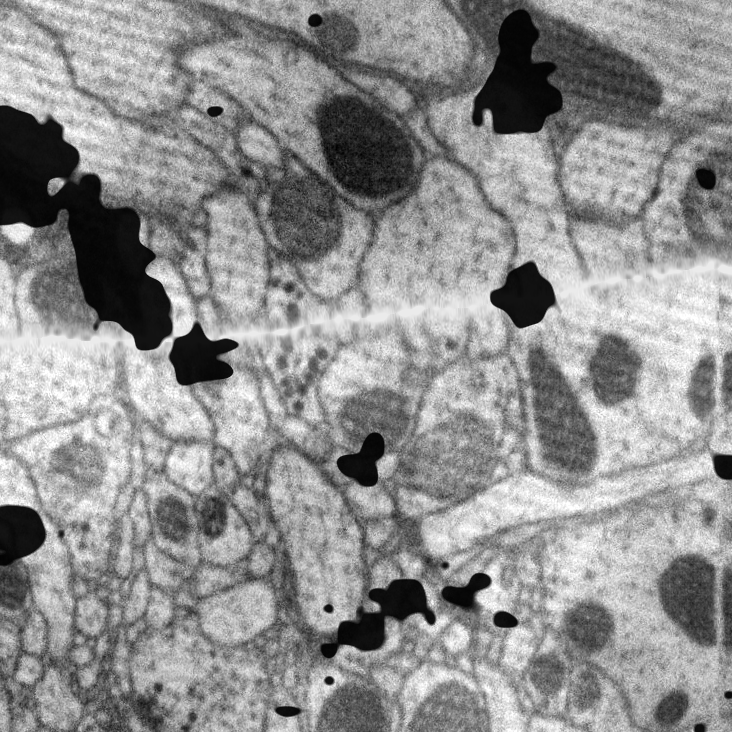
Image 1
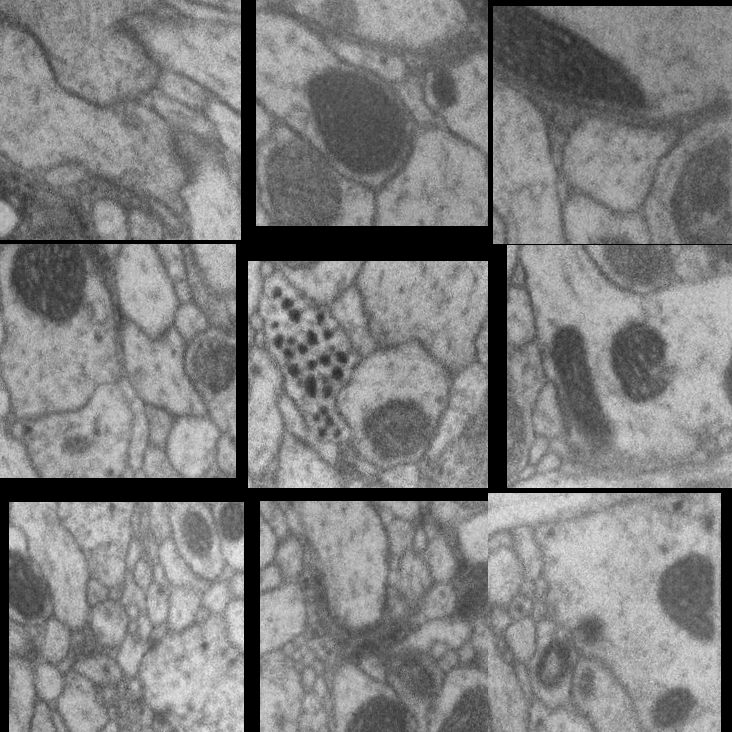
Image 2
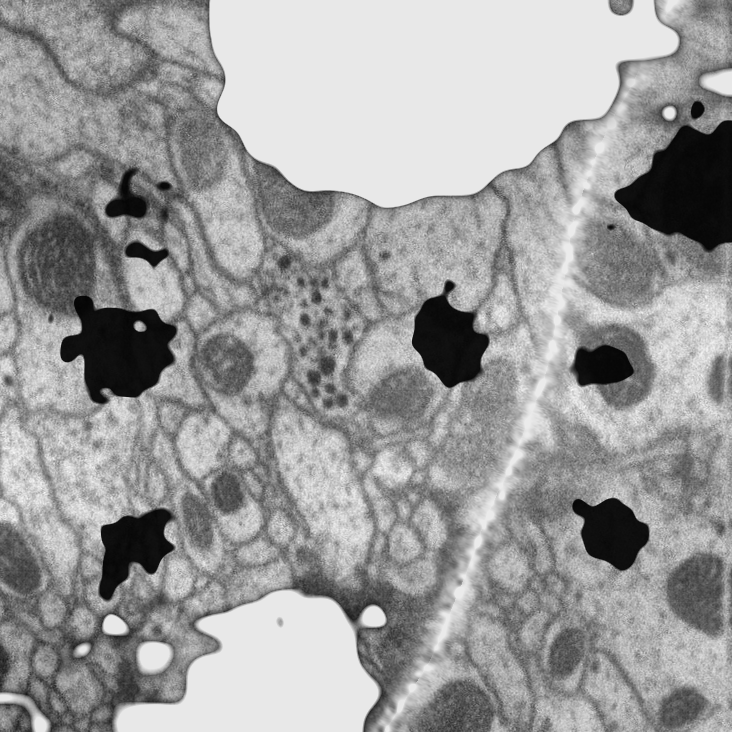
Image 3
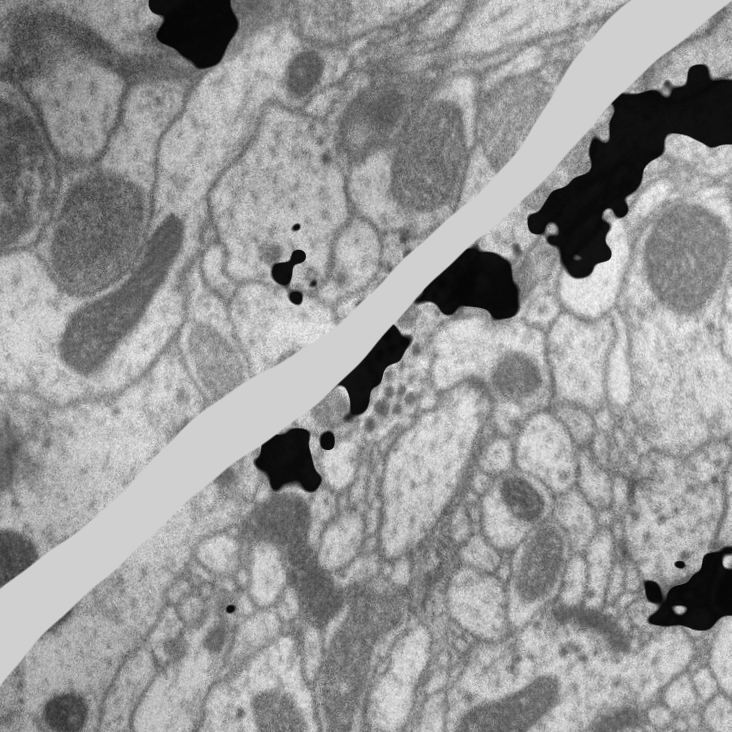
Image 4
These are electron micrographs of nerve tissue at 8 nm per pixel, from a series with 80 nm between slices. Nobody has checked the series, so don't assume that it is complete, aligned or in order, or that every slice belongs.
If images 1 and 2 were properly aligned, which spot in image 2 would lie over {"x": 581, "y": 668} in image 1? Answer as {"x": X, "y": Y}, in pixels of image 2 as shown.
{"x": 580, "y": 672}

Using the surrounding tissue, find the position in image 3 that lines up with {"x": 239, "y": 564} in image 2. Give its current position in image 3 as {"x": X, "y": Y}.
{"x": 233, "y": 543}

